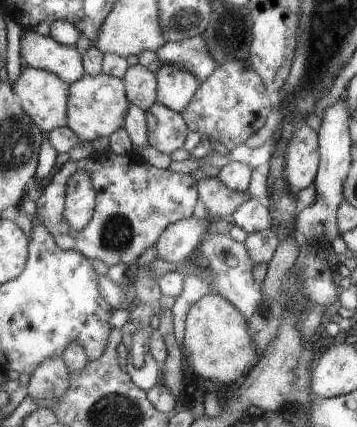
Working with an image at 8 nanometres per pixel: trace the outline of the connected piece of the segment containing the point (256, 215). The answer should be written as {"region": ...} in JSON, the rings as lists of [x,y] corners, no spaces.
{"region":[[[256,198],[239,205],[232,215],[235,220],[233,225],[245,229],[249,234],[271,228],[274,224],[269,207],[265,207]]]}

